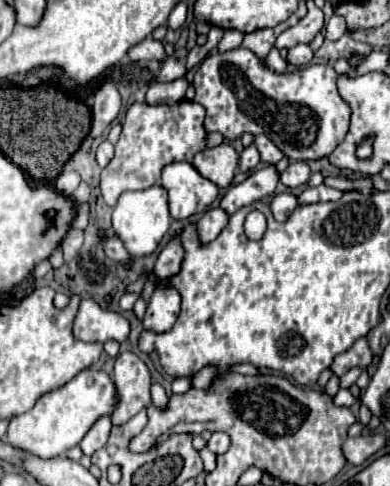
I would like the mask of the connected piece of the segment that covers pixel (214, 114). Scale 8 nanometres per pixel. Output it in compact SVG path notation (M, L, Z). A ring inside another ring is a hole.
M238 47L226 53L208 55L202 61L202 65L194 75L194 89L196 89L194 101L206 109L204 119L206 131L218 131L228 141L238 139L242 133L252 135L264 133L288 159L310 161L328 157L328 153L336 149L336 145L344 139L344 133L348 131L348 105L344 105L344 99L338 95L336 79L338 73L332 69L332 65L308 65L292 73L276 73L270 71L264 65L264 59L256 57L250 49Z

